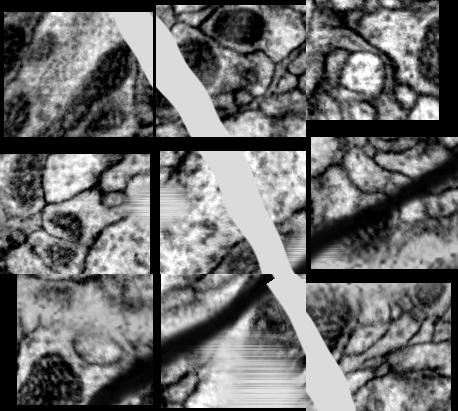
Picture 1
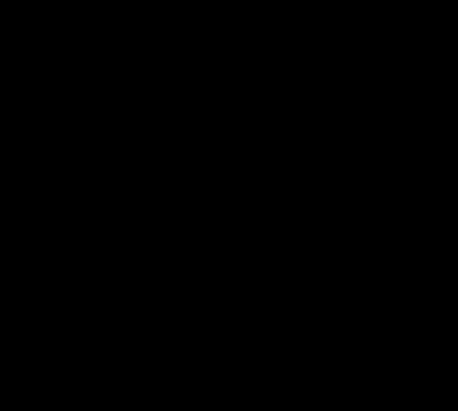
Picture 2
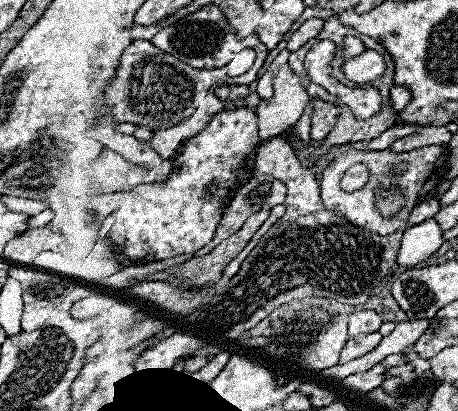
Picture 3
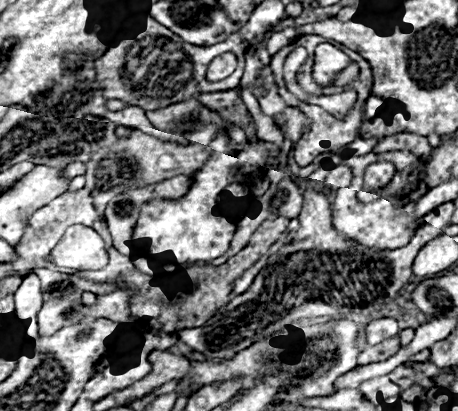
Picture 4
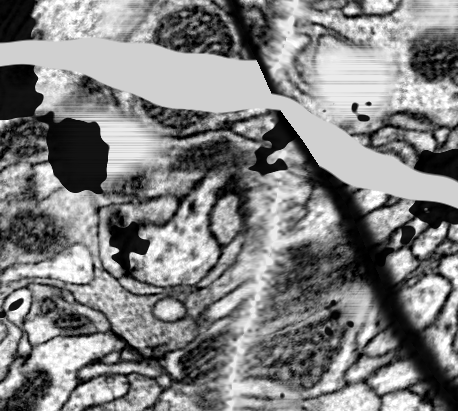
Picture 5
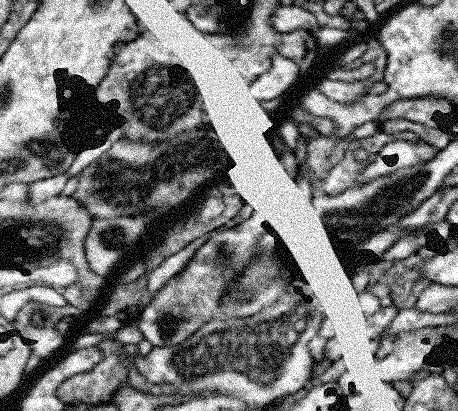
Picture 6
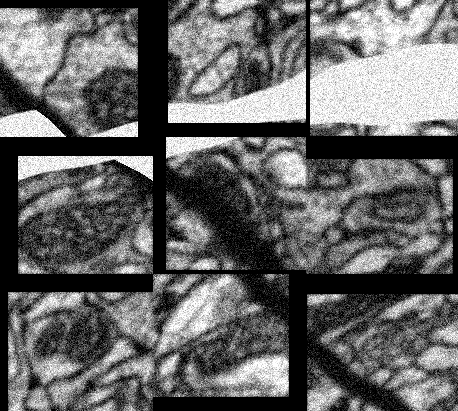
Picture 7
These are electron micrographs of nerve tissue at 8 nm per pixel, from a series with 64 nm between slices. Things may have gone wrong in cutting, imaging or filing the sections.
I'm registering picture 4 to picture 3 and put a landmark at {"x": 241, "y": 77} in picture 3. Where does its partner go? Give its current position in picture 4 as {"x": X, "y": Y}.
{"x": 223, "y": 81}

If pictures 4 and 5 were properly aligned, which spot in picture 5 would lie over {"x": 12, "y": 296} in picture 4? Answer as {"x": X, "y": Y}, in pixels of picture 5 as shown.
{"x": 0, "y": 306}

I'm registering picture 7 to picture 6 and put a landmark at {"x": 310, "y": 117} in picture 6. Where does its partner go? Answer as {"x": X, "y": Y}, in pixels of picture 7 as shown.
{"x": 292, "y": 187}

